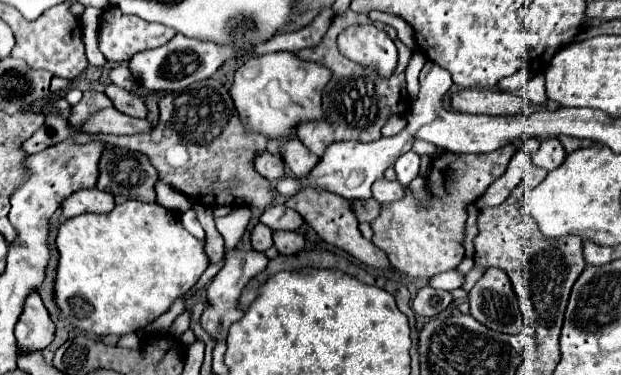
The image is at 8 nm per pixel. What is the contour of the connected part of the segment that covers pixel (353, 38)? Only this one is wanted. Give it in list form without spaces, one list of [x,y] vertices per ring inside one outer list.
[[[351,25],[341,31],[337,39],[339,51],[363,65],[379,71],[379,75],[391,75],[397,63],[397,49],[385,31],[373,25]]]

